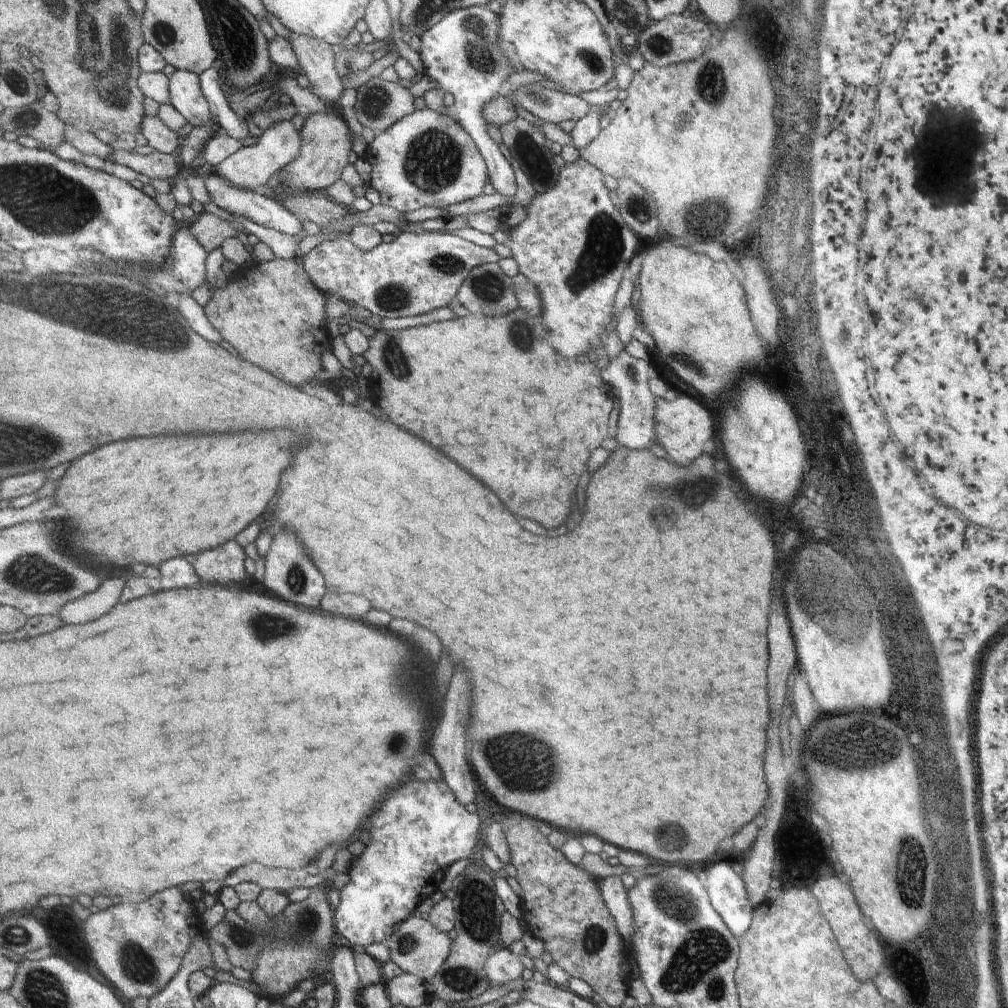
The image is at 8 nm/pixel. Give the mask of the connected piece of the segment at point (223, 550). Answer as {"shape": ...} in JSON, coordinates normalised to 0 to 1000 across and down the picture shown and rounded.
{"shape":[[[232,535],[222,542],[198,550],[192,562],[201,573],[201,578],[230,579],[242,577],[246,573],[246,565],[242,560],[244,554],[244,546]]]}

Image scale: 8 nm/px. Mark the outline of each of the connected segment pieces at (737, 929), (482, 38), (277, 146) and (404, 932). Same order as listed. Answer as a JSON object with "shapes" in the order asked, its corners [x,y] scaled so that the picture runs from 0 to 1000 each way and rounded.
{"shapes":[[[[722,851],[710,853],[700,863],[700,877],[703,891],[708,891],[708,899],[720,915],[724,915],[724,923],[732,927],[734,933],[746,917],[747,897],[742,891],[737,871],[726,862]]],[[[480,5],[458,7],[444,13],[437,24],[429,27],[419,40],[419,60],[422,73],[435,80],[437,88],[448,92],[452,96],[449,108],[450,115],[473,141],[478,153],[481,154],[485,170],[486,181],[491,188],[504,196],[510,197],[514,192],[512,171],[504,157],[498,153],[495,141],[486,133],[486,121],[482,117],[481,107],[490,98],[504,94],[506,89],[506,75],[513,70],[508,66],[502,54],[496,46],[495,18],[491,12]]],[[[282,120],[269,125],[254,144],[240,146],[232,155],[217,163],[213,171],[227,179],[232,185],[247,189],[254,188],[262,183],[270,184],[270,175],[276,169],[283,168],[287,163],[295,160],[300,153],[301,133],[290,120]]],[[[411,907],[398,917],[396,924],[383,935],[383,938],[389,944],[389,952],[393,953],[403,965],[413,967],[425,975],[435,968],[438,958],[447,949],[448,935],[444,926],[435,923],[430,915],[421,913],[418,908]]]]}

